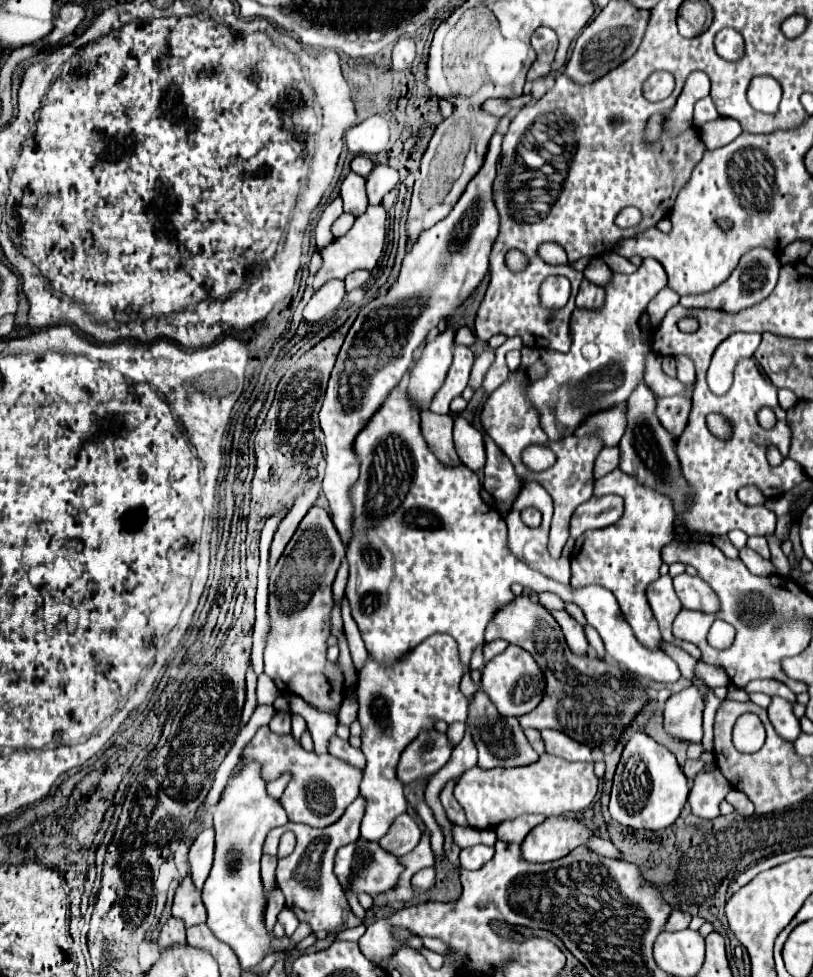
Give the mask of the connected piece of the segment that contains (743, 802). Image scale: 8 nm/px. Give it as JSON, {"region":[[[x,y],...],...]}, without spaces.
{"region":[[[732,789],[732,791],[728,793],[726,801],[728,801],[730,805],[734,805],[734,809],[736,809],[740,815],[752,815],[752,813],[754,813],[754,803],[752,803],[742,791],[738,791],[738,789]]]}

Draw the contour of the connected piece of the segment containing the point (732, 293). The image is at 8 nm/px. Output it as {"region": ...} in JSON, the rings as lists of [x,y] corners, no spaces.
{"region":[[[764,247],[750,249],[748,253],[744,253],[738,267],[732,271],[732,275],[724,283],[720,283],[716,289],[712,289],[708,293],[684,295],[680,299],[680,305],[684,305],[684,307],[714,307],[714,309],[724,309],[724,311],[746,309],[750,305],[764,301],[772,293],[772,289],[778,281],[778,269],[780,269],[780,259],[776,253],[772,253]]]}

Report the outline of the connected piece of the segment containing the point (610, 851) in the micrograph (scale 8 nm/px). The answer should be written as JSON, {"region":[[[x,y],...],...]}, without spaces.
{"region":[[[592,835],[592,837],[586,841],[586,849],[592,849],[594,853],[600,853],[600,855],[606,855],[606,857],[618,857],[616,847],[614,847],[608,839],[602,839],[602,837],[598,837],[598,835]]]}

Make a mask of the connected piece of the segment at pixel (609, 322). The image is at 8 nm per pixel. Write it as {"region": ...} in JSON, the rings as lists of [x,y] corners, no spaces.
{"region":[[[644,259],[636,273],[624,275],[624,273],[612,273],[606,291],[606,301],[600,309],[576,309],[572,313],[572,349],[568,353],[556,353],[556,351],[540,351],[542,361],[546,363],[548,371],[542,379],[528,381],[526,383],[526,399],[532,403],[532,407],[540,415],[540,425],[544,433],[550,437],[550,441],[560,441],[568,435],[574,435],[582,421],[586,421],[590,415],[612,409],[620,403],[624,403],[632,389],[642,381],[644,375],[644,359],[648,353],[648,347],[640,341],[640,329],[638,319],[646,311],[646,305],[652,301],[652,297],[666,287],[666,271],[656,259]]]}

